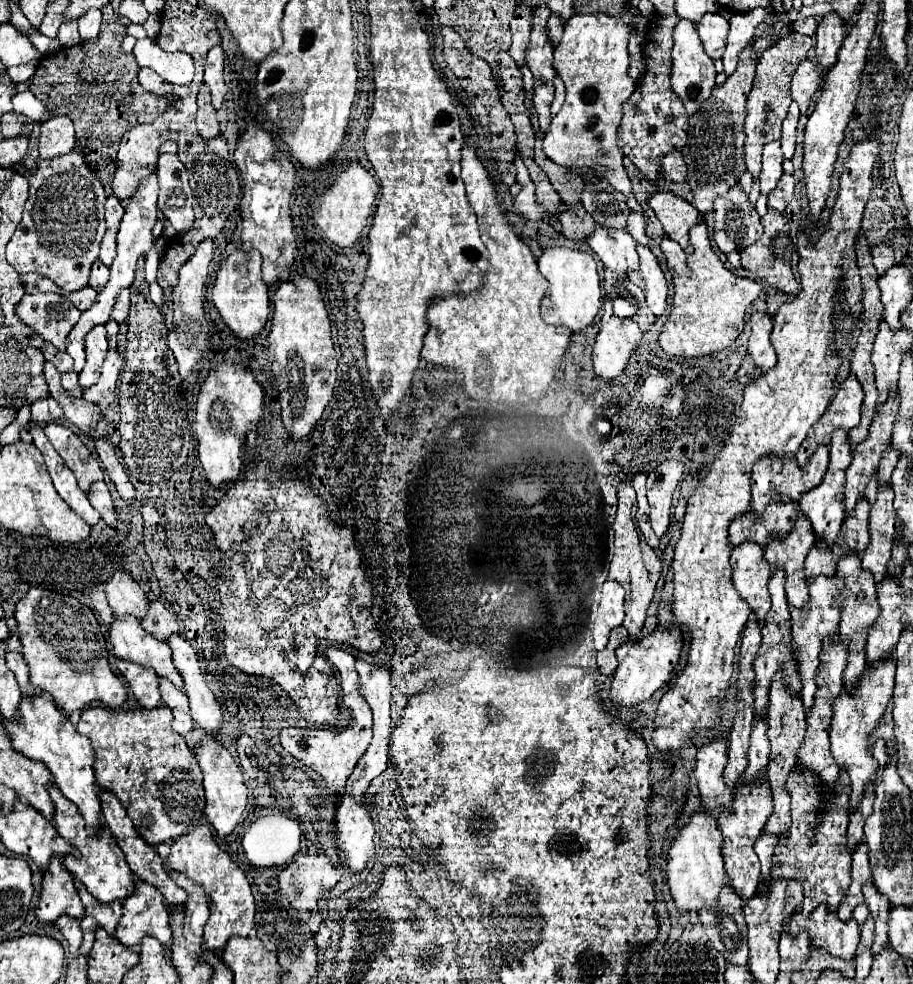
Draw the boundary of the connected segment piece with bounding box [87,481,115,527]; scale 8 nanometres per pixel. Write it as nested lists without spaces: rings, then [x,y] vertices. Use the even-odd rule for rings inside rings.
[[[95,481],[95,483],[91,485],[91,491],[89,491],[87,495],[89,495],[91,505],[101,513],[101,517],[103,517],[103,519],[107,517],[105,523],[113,527],[113,525],[115,525],[115,509],[113,509],[111,493],[109,493],[105,481]]]

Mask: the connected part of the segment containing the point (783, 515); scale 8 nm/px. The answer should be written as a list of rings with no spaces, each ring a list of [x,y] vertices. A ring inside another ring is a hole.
[[[771,493],[771,503],[761,515],[749,511],[733,519],[729,527],[729,539],[733,547],[745,543],[747,539],[753,539],[755,543],[765,547],[771,535],[783,537],[787,535],[787,531],[791,531],[791,527],[795,525],[795,515],[795,503],[783,501],[777,493]]]

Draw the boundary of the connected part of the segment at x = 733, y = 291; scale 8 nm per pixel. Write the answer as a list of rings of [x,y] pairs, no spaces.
[[[705,223],[693,225],[689,235],[695,249],[693,253],[685,253],[681,245],[671,239],[661,241],[675,295],[669,319],[659,333],[659,345],[667,355],[682,359],[711,355],[729,347],[743,333],[745,311],[761,293],[761,285],[755,279],[739,277],[721,263],[711,249]]]

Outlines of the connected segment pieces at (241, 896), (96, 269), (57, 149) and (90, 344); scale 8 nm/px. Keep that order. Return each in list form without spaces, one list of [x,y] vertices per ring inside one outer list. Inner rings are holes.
[[[197,827],[191,833],[173,841],[167,863],[171,869],[201,883],[207,893],[211,915],[205,923],[203,939],[205,939],[205,945],[209,951],[221,949],[235,935],[239,935],[239,937],[249,935],[249,931],[255,925],[253,923],[255,901],[253,901],[251,885],[249,885],[245,873],[231,861],[231,857],[221,847],[215,847],[215,839],[213,839],[209,827]]]
[[[97,259],[93,265],[91,265],[91,277],[89,277],[89,285],[95,289],[95,291],[101,291],[105,287],[109,279],[109,269]]]
[[[57,115],[41,123],[39,153],[43,159],[63,155],[71,151],[73,145],[75,145],[75,129],[73,129],[73,121],[67,115]]]
[[[95,325],[87,337],[85,337],[85,353],[87,363],[83,371],[79,373],[79,385],[83,389],[91,387],[95,379],[99,379],[99,371],[103,365],[103,355],[107,353],[107,337],[105,337],[105,325]]]

